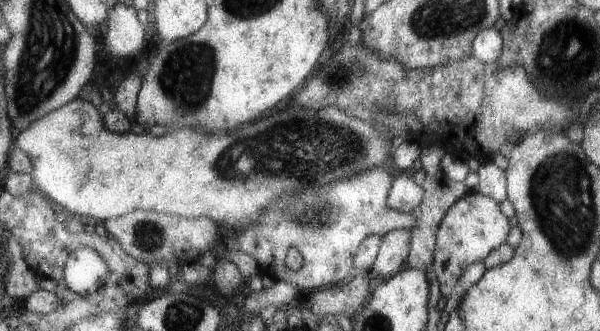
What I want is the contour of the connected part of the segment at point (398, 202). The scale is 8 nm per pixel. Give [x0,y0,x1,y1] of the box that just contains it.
[388,172,424,213]

